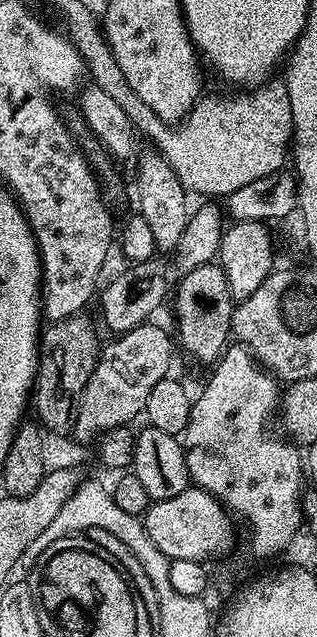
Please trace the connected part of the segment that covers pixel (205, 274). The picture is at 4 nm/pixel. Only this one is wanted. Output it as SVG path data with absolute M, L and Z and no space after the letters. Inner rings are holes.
M215 261L202 264L186 272L175 283L176 330L178 346L192 358L212 364L224 353L230 342L234 299L232 289L226 280L226 272Z

